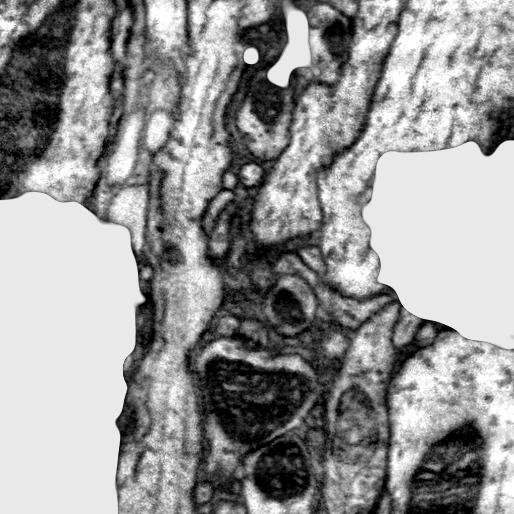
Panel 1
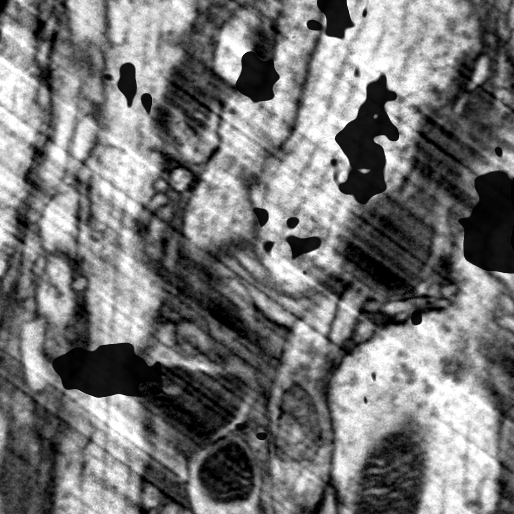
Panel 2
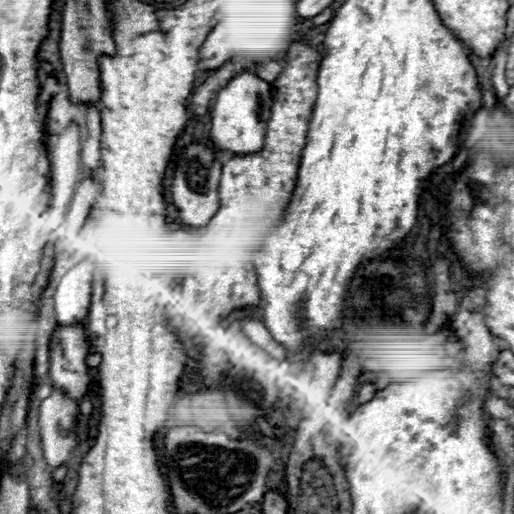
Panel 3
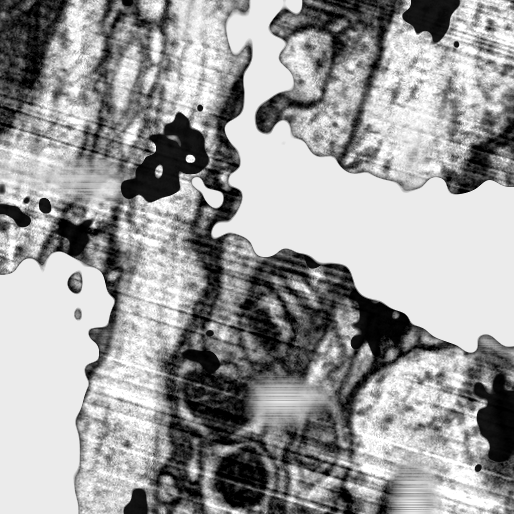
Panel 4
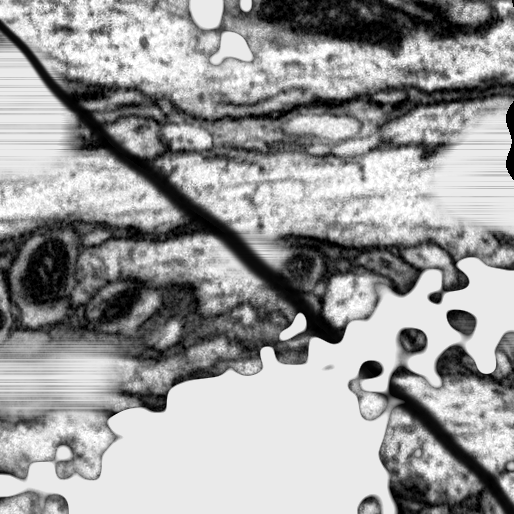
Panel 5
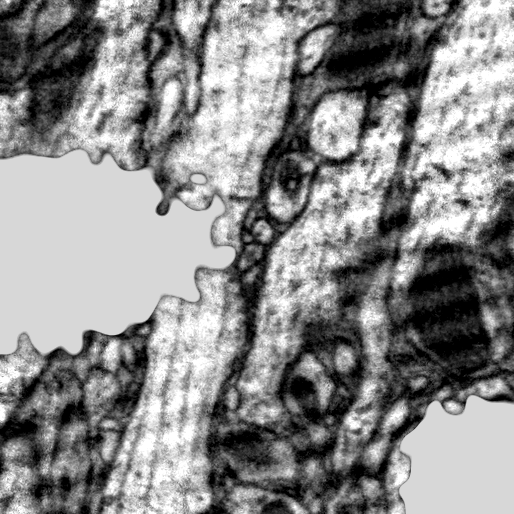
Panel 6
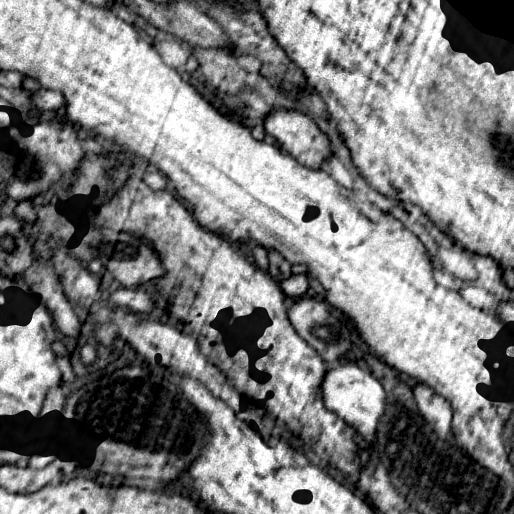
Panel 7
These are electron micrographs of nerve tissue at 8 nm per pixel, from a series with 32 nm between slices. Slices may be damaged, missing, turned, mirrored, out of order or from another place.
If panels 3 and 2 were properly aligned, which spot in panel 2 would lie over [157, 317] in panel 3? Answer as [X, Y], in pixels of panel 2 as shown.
[141, 245]

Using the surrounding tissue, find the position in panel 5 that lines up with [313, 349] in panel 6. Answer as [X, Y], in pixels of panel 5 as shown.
[162, 305]

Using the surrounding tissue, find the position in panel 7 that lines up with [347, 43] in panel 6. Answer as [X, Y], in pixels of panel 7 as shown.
[425, 444]

